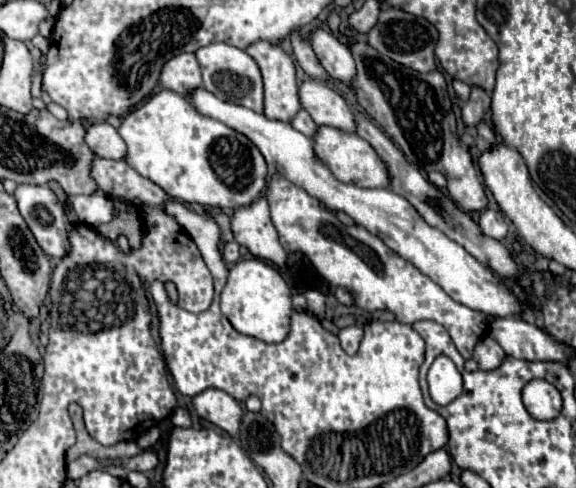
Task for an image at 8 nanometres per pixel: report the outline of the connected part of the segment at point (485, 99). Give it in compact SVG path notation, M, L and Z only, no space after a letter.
M471 86L469 100L463 104L463 122L477 124L479 120L483 120L489 110L489 104L491 104L491 96L483 88Z

